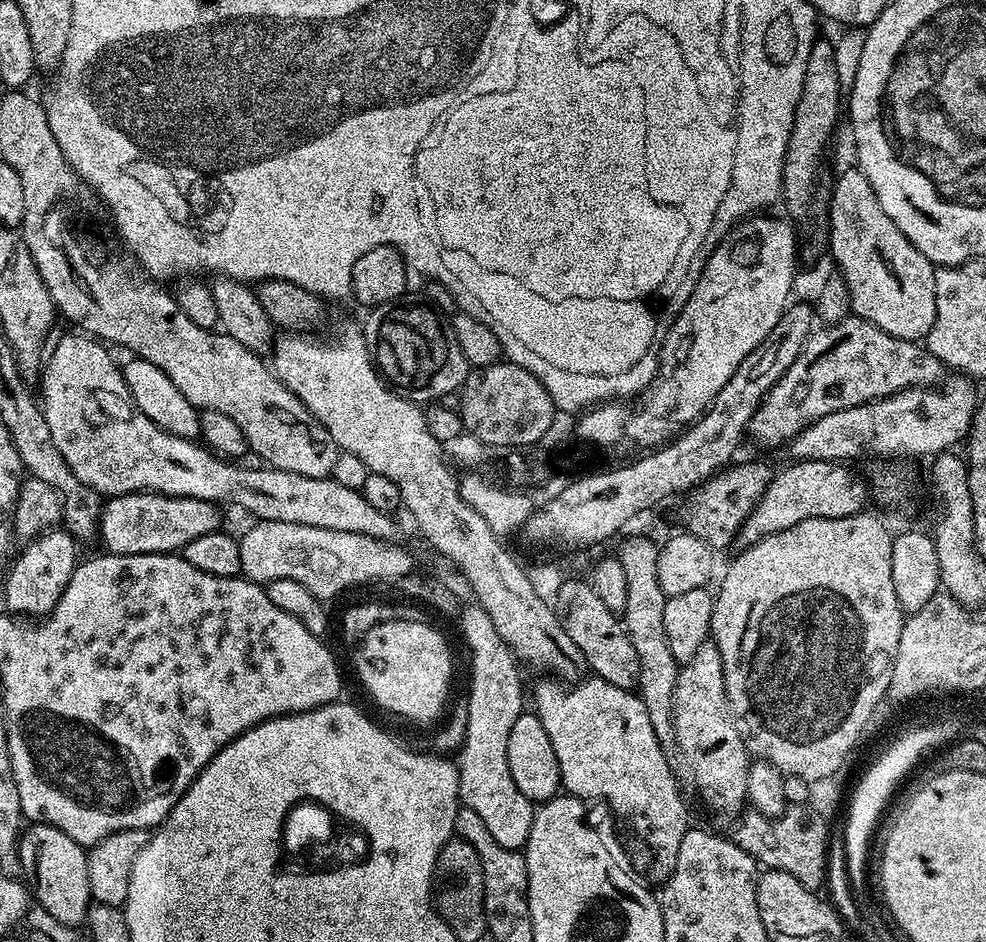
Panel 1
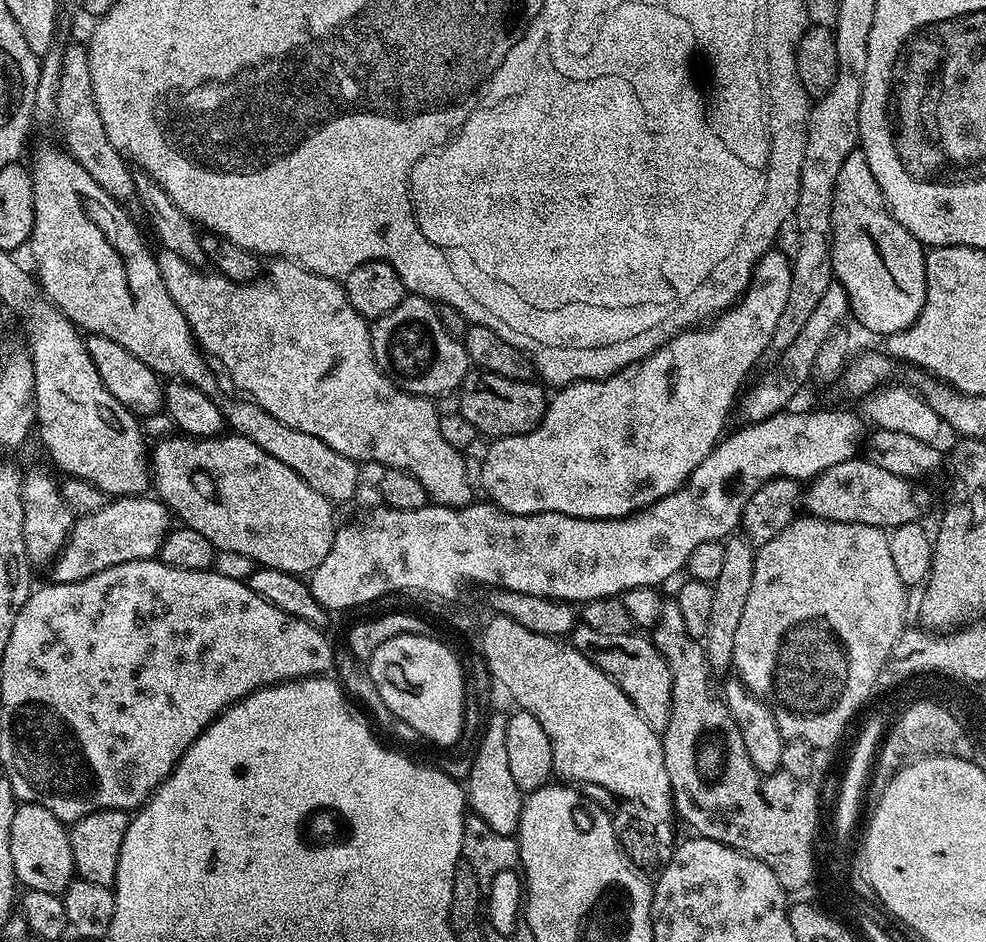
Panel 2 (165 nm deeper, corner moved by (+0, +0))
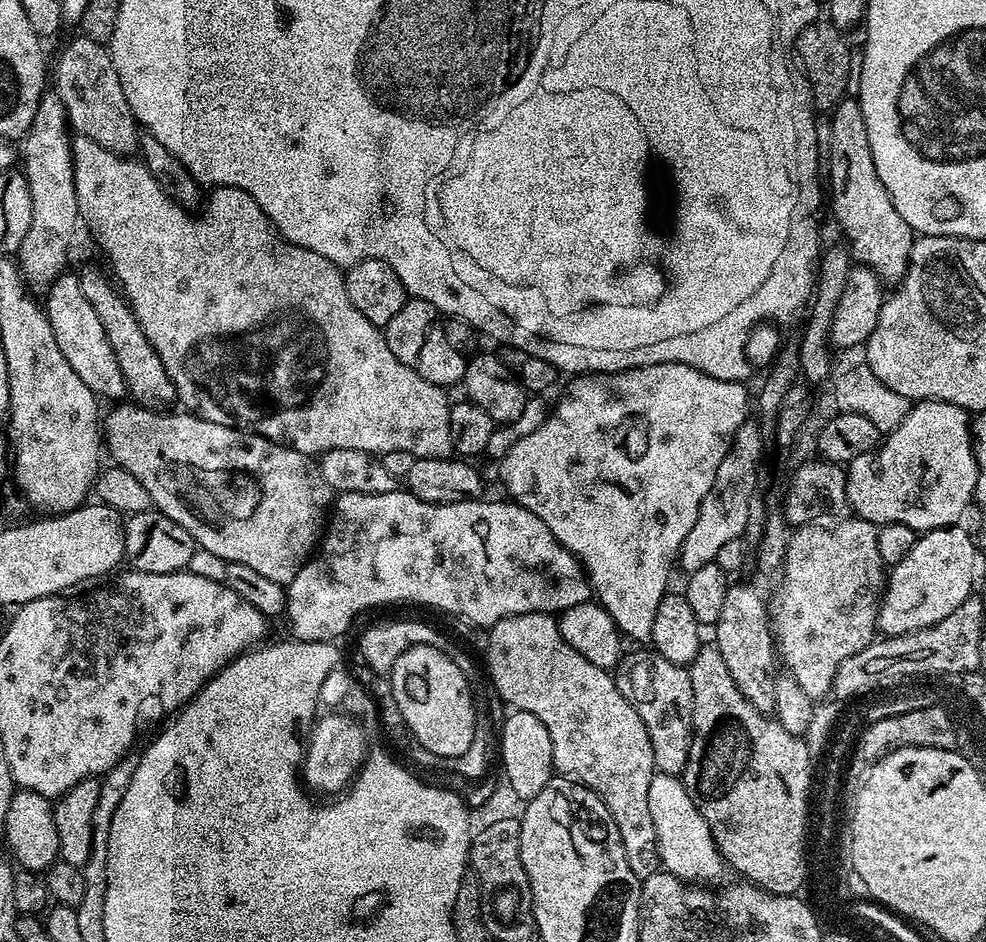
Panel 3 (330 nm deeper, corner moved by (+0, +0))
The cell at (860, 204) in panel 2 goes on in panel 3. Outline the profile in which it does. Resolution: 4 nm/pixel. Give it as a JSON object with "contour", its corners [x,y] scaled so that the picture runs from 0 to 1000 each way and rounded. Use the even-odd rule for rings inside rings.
{"contour":[[[856,104],[842,119],[844,137],[840,140],[840,149],[844,154],[840,157],[840,187],[844,190],[844,225],[856,241],[855,254],[863,271],[873,281],[883,285],[898,303],[909,304],[921,286],[927,247],[915,227],[907,223],[907,214],[903,214],[903,206],[899,206],[899,197],[895,197],[895,189],[890,189],[886,180],[886,163],[882,163],[882,146],[878,146],[878,125],[874,125],[874,113],[871,105],[862,105]]]}

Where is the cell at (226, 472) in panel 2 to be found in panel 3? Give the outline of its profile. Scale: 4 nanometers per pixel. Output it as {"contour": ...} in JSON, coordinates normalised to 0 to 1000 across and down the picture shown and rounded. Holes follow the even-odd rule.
{"contour":[[[137,427],[126,428],[119,428],[115,432],[119,433],[111,442],[109,438],[104,443],[103,467],[108,472],[109,483],[111,480],[118,487],[115,489],[121,496],[132,499],[132,503],[136,503],[136,507],[140,507],[140,512],[144,512],[148,524],[152,524],[154,530],[154,539],[163,544],[168,550],[181,554],[181,558],[188,561],[199,572],[199,576],[204,583],[219,588],[221,592],[233,599],[245,597],[245,601],[254,601],[257,605],[264,606],[269,614],[291,622],[302,609],[302,605],[306,605],[306,601],[311,599],[317,587],[322,585],[335,551],[335,540],[339,535],[339,523],[331,512],[331,507],[327,507],[322,489],[302,478],[274,469],[269,463],[262,463],[258,459],[248,459],[245,454],[225,452],[221,448],[213,448],[204,442],[197,442],[190,435],[182,435],[183,437],[155,435],[143,433]]]}

